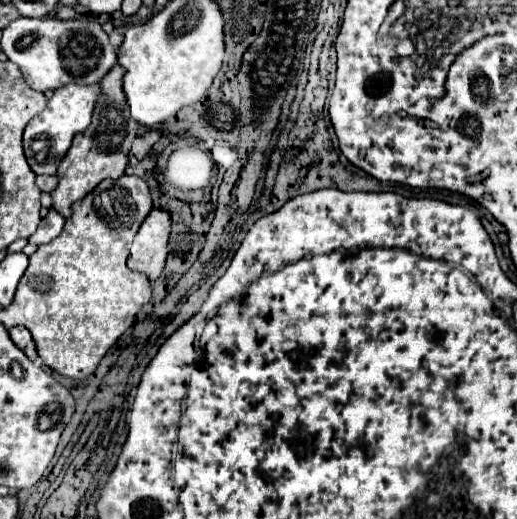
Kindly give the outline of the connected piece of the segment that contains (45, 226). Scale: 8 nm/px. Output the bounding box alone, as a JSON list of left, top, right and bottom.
[27,209,65,247]

